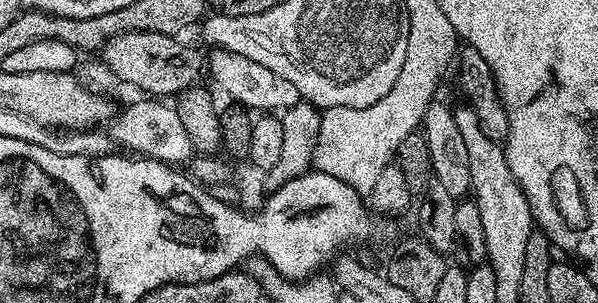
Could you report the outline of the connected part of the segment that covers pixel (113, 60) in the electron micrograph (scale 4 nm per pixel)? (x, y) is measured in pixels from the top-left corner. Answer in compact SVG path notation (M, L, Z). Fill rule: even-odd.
M127 31L116 35L102 48L102 61L115 75L120 78L121 84L137 87L140 93L148 97L168 97L164 95L179 96L187 87L197 86L201 82L200 74L206 71L206 59L199 55L192 47L183 43L183 38L162 33L150 33L149 31Z

